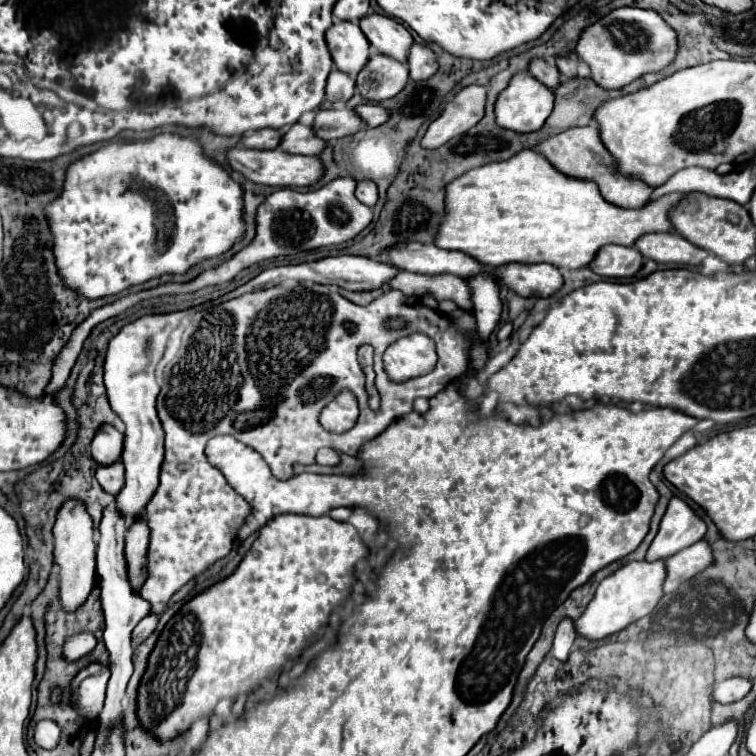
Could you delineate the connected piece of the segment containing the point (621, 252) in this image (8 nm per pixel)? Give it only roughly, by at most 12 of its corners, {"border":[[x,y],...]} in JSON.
{"border":[[604,245],[608,267],[590,263],[602,277],[632,277],[642,267],[636,247]]}

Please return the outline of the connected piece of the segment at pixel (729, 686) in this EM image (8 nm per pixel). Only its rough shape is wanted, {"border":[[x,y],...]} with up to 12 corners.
{"border":[[732,677],[714,687],[714,701],[726,705],[750,691],[750,681]]}

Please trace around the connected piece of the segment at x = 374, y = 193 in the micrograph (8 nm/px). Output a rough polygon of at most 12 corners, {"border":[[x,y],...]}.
{"border":[[358,181],[356,197],[374,207],[378,189],[374,181]]}

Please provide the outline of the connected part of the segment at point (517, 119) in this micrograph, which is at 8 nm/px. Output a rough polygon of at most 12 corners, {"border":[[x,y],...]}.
{"border":[[516,73],[494,111],[500,127],[538,131],[554,93],[530,73]]}

